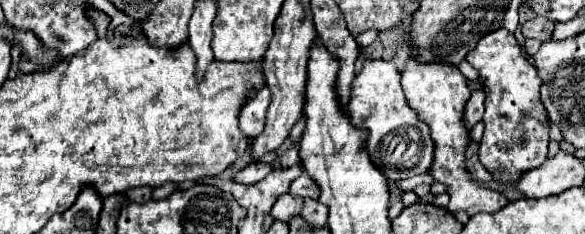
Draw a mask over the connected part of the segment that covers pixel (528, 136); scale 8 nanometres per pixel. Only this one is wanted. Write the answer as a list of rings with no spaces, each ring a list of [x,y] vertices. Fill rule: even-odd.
[[[498,28],[498,32],[484,36],[466,56],[466,60],[478,70],[486,90],[486,130],[478,144],[480,162],[496,182],[510,186],[510,180],[518,180],[522,172],[538,168],[548,156],[550,120],[544,104],[540,102],[542,80],[536,72],[536,66],[530,64],[522,54],[514,34],[510,34],[506,28]]]

